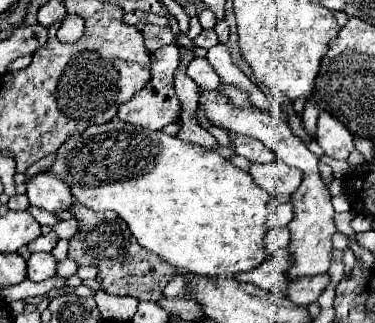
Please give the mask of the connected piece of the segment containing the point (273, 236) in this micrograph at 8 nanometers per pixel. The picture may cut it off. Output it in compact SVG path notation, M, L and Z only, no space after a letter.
M287 227L276 228L269 231L265 237L265 248L271 249L271 254L278 250L286 248L290 241L290 232Z

